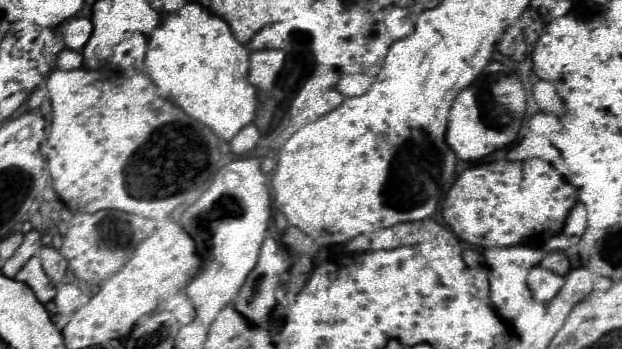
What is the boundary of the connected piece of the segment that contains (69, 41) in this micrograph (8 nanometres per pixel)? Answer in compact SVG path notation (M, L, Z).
M72 16L72 18L66 22L66 26L60 30L60 34L62 34L62 40L64 40L64 44L66 44L68 48L80 50L80 48L88 42L88 38L90 38L90 34L92 34L92 24L90 24L88 18Z

